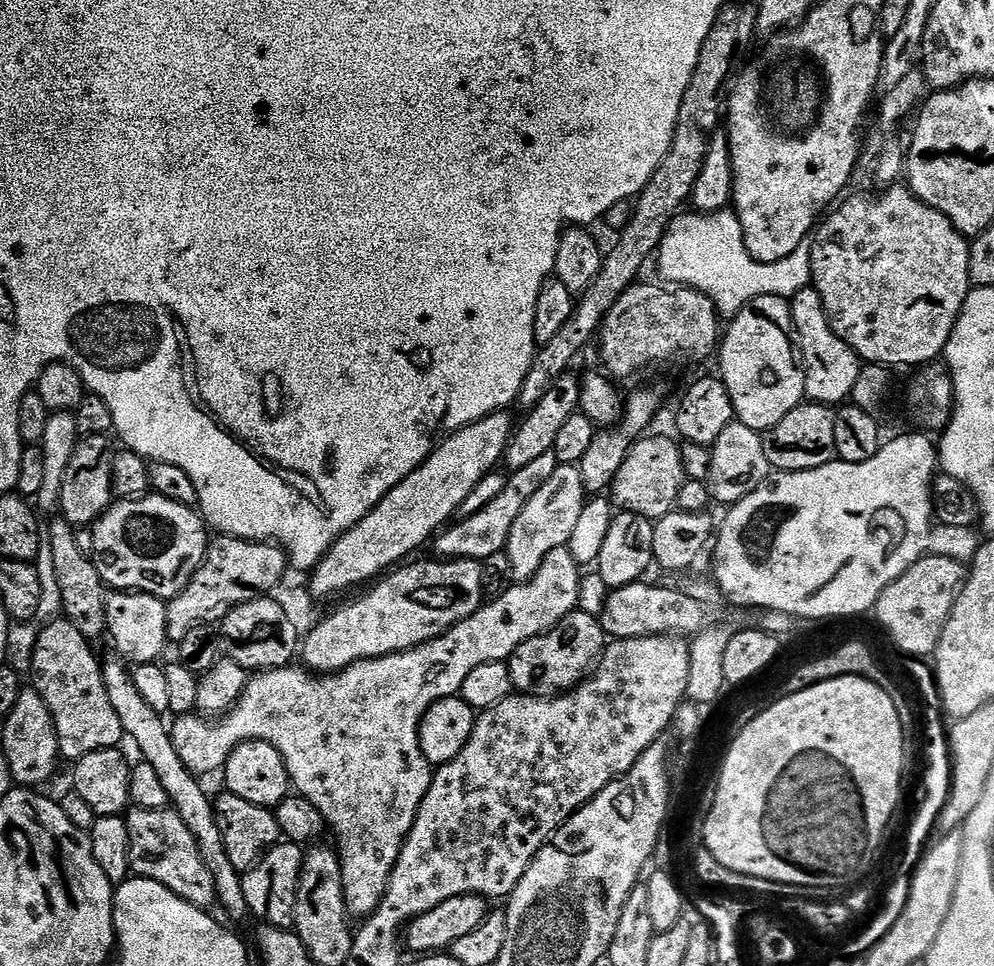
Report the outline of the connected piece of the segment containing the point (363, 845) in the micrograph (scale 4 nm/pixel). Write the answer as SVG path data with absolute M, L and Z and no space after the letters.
M567 546L558 550L550 550L550 554L546 554L542 566L538 566L536 573L525 584L513 583L501 596L481 603L480 608L473 616L458 622L438 638L420 644L416 648L411 648L405 652L395 652L389 656L359 660L348 668L343 668L342 671L331 674L317 674L304 666L299 666L300 668L296 668L297 666L269 668L266 672L257 672L249 679L246 690L242 690L236 705L215 722L209 722L199 714L175 717L174 723L176 725L173 723L170 731L174 746L178 750L178 758L182 758L182 762L186 762L186 766L191 772L195 772L197 777L204 778L207 772L219 773L233 750L238 745L245 744L248 740L261 740L270 746L274 746L274 750L278 750L278 754L282 754L282 758L286 762L291 787L299 795L308 799L310 806L314 806L314 810L318 810L318 814L322 814L324 823L330 829L330 832L336 835L334 847L340 858L342 886L344 887L344 897L346 898L349 917L367 918L378 906L378 902L382 902L384 891L390 882L390 874L398 862L398 854L402 854L402 846L406 842L406 838L416 821L418 810L422 806L422 798L426 798L426 794L430 790L434 768L422 754L422 746L420 745L420 723L426 714L426 710L430 710L430 706L434 702L444 700L447 696L457 695L462 682L466 682L466 677L470 675L470 670L482 666L482 662L507 661L508 657L514 654L514 650L518 650L518 646L522 646L522 642L526 642L543 632L549 632L555 624L562 622L562 618L566 618L566 614L577 611L579 604L576 603L580 600L580 572L582 572L582 565L576 561L574 554Z

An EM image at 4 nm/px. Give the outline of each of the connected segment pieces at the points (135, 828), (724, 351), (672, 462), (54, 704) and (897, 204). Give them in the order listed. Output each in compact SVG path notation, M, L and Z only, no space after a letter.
M132 806L127 809L126 819L130 834L130 869L137 877L166 886L195 908L208 910L211 904L217 903L214 878L210 870L206 870L206 862L202 862L194 834L190 834L186 822L182 822L177 812L171 807L146 810Z
M759 296L751 304L746 305L737 316L731 317L729 326L723 333L718 345L720 369L718 375L724 381L726 390L734 402L736 420L750 426L750 430L761 434L778 426L790 410L794 410L805 399L804 370L794 343L794 322L792 321L792 305L783 296Z
M645 435L633 443L631 450L626 454L626 462L622 462L622 467L619 468L614 478L610 489L610 499L619 511L633 512L655 522L661 520L666 514L677 511L678 492L682 490L686 477L680 453L681 445L675 439L672 441L668 436L652 435Z
M66 618L52 620L36 636L36 645L32 648L32 680L31 683L42 694L42 702L50 706L50 718L54 718L54 730L58 734L60 755L66 761L75 762L86 758L86 754L94 754L94 750L120 748L124 739L122 722L118 722L118 714L114 714L114 706L110 706L110 694L103 685L101 661L96 661L92 653L93 645Z
M888 186L881 192L881 196L845 199L832 210L837 212L829 211L819 221L810 240L811 287L818 290L822 306L826 306L834 334L852 347L861 361L881 366L931 365L947 346L970 291L970 244L946 214L926 206L911 188Z

